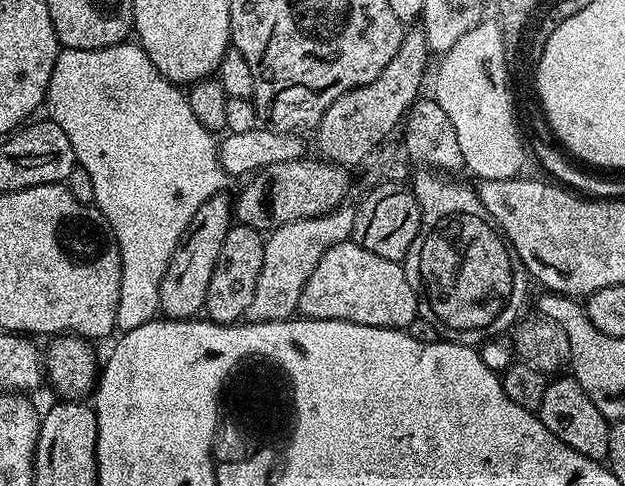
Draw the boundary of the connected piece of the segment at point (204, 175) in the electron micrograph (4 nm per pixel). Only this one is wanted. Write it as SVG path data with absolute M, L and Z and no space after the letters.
M125 41L106 49L64 49L50 77L46 111L70 137L76 162L94 181L94 206L106 217L122 257L122 289L116 331L138 329L161 314L158 289L170 257L188 230L194 213L210 197L225 190L226 172L219 163L218 139L194 117L188 96L177 84L158 73L139 42Z

